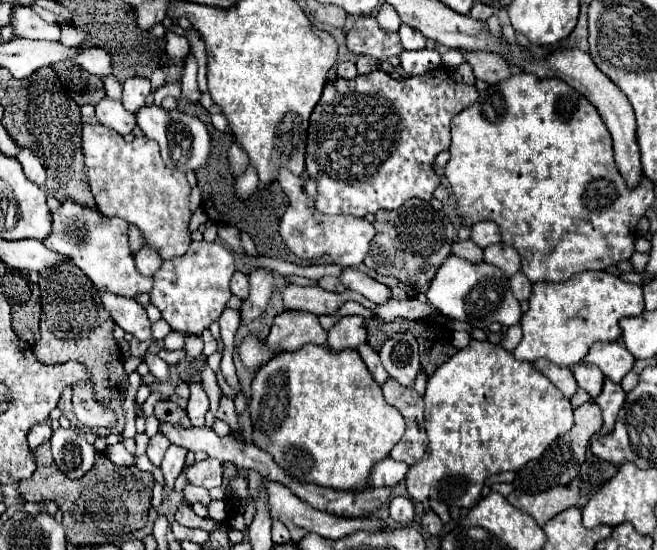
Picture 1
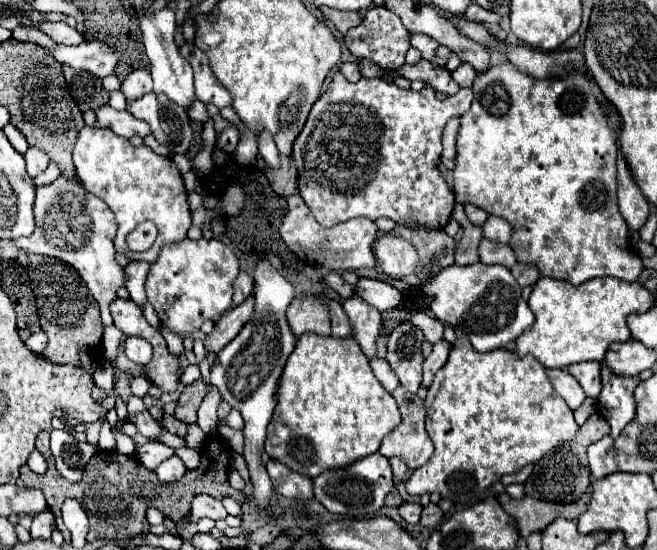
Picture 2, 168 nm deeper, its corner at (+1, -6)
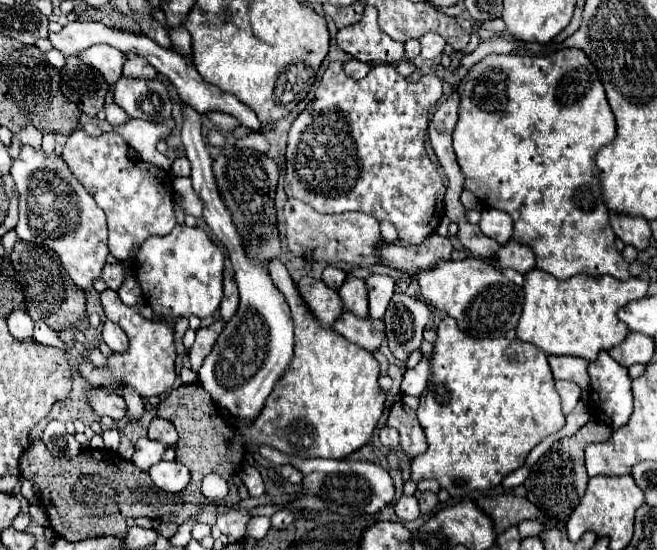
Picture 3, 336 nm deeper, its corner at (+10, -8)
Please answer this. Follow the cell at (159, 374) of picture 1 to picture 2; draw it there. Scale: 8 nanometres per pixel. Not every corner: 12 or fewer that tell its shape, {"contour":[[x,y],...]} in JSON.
{"contour":[[139,337],[125,339],[125,355],[147,365],[153,347]]}

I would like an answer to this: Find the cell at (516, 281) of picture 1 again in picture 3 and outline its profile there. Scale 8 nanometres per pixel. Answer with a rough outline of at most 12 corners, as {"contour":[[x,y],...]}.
{"contour":[[524,243],[500,247],[498,265],[526,273],[536,265]]}

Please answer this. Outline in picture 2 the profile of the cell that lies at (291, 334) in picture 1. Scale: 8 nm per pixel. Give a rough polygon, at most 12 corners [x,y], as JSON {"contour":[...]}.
{"contour":[[295,297],[287,309],[291,333],[331,335],[325,297]]}

